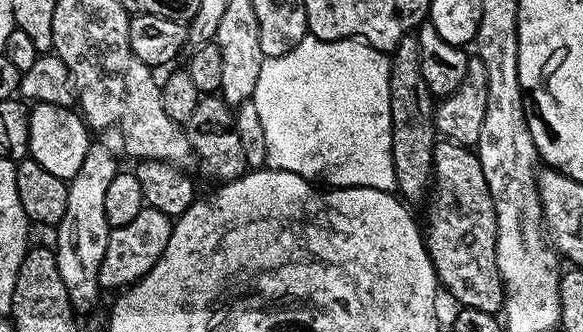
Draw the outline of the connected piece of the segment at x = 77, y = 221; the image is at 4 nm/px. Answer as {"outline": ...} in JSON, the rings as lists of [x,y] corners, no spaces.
{"outline":[[[94,142],[88,154],[84,154],[80,170],[68,181],[68,210],[64,210],[64,218],[56,226],[58,237],[52,244],[60,278],[64,278],[64,290],[68,290],[68,298],[79,313],[88,311],[100,295],[100,262],[104,262],[111,229],[108,218],[104,218],[104,197],[119,170],[120,164],[114,161],[113,154],[104,145]]]}

